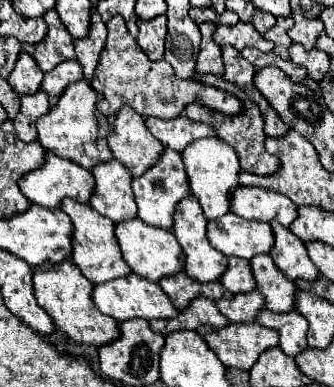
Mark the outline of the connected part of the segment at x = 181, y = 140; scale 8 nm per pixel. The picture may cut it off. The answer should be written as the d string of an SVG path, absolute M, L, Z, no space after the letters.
M179 115L175 119L159 119L159 117L147 117L145 119L147 129L169 149L181 153L189 143L203 139L203 137L215 137L215 131L205 125L191 121L185 115Z

